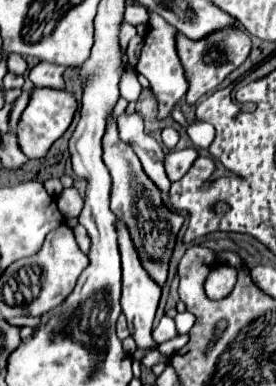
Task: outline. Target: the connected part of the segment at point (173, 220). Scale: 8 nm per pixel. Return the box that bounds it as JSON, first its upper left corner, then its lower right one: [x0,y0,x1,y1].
[102,111,184,285]

